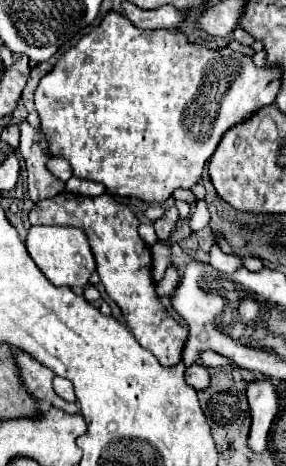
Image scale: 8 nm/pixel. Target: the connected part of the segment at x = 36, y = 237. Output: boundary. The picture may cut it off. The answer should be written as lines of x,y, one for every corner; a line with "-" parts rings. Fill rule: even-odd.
43,225
31,227
25,245
31,259
37,263
37,267
53,285
85,287
89,283
89,275
95,271
95,257
89,247
89,239
77,227
43,227
-
77,259
79,259
79,265
77,265

